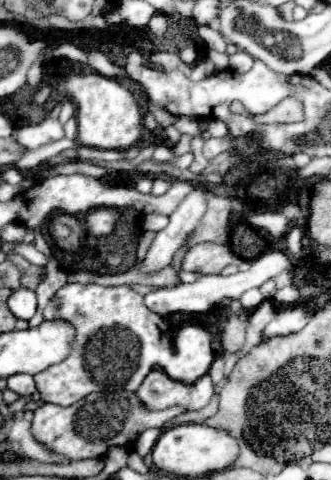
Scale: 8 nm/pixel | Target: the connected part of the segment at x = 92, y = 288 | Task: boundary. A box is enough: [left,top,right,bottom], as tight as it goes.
[33,284,215,406]

